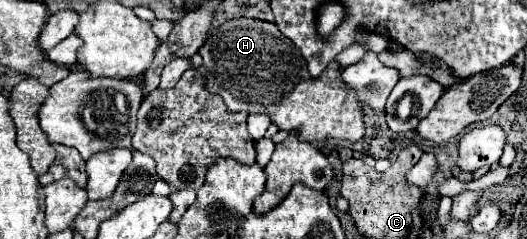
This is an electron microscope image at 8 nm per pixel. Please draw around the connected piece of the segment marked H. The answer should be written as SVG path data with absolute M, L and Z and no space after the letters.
M249 17L229 19L209 33L207 41L199 49L199 55L203 57L203 67L207 71L207 89L211 93L221 95L229 111L265 113L279 129L297 131L301 135L301 141L309 143L323 141L327 137L359 141L365 135L363 109L361 105L355 105L355 93L349 91L347 85L341 81L341 65L337 61L331 61L329 67L317 79L311 77L305 57L301 55L297 45L293 45L293 41L289 41L277 29L275 23Z

